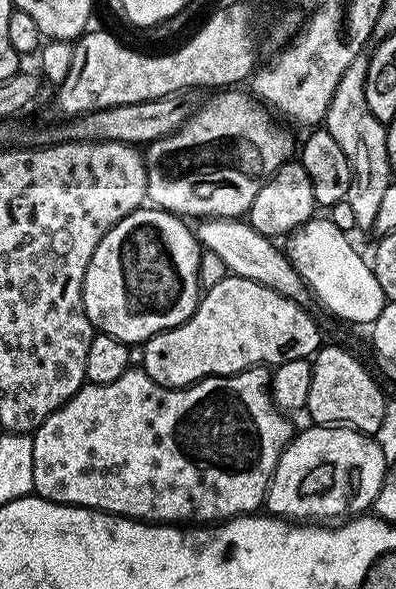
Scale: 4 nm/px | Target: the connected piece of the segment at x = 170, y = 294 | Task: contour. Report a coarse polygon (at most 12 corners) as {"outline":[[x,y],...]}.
{"outline":[[142,208],[83,280],[94,331],[143,344],[203,293],[190,223]]}

